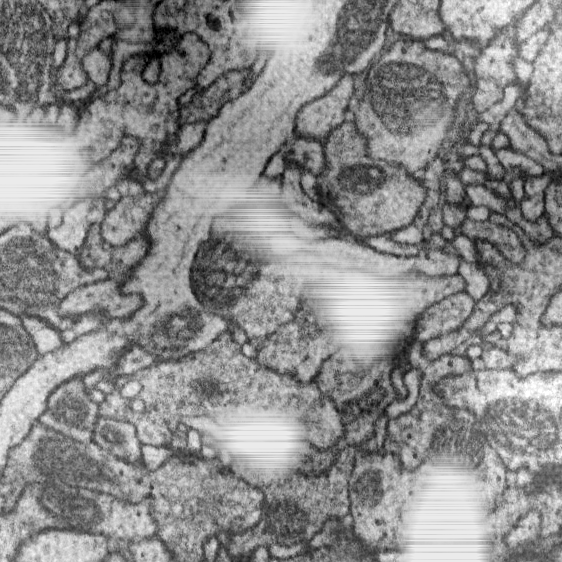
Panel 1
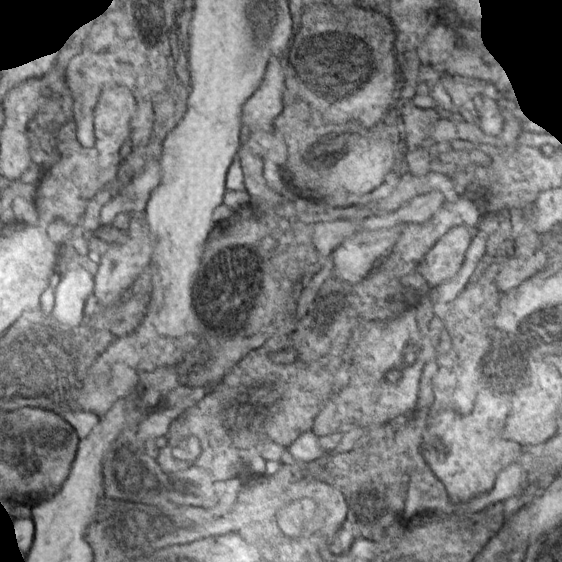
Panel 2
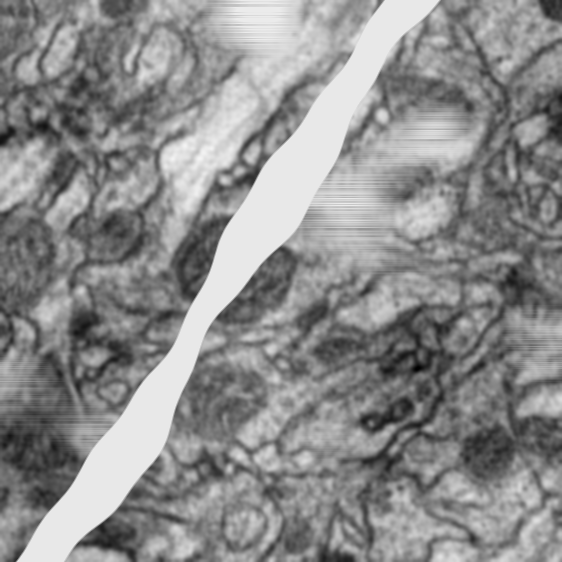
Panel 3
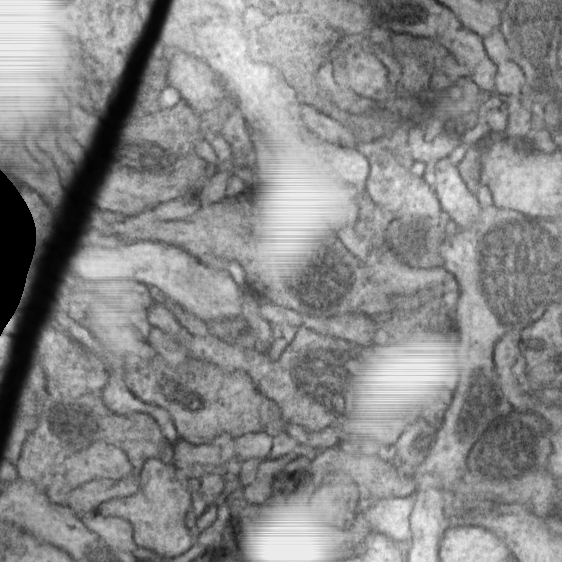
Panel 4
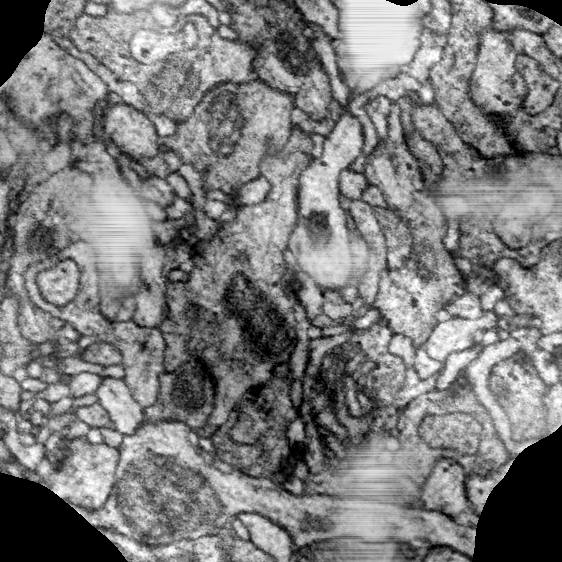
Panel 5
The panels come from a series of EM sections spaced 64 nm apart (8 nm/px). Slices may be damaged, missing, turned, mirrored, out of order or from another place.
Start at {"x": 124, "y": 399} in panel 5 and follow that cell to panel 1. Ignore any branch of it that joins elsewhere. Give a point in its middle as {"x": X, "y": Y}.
{"x": 78, "y": 219}

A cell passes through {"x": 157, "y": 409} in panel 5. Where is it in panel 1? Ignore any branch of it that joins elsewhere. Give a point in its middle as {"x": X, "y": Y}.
{"x": 117, "y": 262}

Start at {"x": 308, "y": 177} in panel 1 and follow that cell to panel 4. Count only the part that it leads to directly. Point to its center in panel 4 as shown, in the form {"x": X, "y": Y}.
{"x": 223, "y": 152}

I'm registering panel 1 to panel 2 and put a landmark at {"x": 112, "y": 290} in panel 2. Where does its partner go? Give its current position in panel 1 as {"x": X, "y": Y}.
{"x": 120, "y": 229}

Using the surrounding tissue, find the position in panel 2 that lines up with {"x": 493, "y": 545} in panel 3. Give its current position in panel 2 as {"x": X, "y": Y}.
{"x": 540, "y": 444}

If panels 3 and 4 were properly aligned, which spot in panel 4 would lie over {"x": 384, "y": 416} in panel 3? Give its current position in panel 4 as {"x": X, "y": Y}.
{"x": 183, "y": 395}

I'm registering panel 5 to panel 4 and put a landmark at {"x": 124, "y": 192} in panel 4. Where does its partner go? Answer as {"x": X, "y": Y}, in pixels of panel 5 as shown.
{"x": 265, "y": 142}

